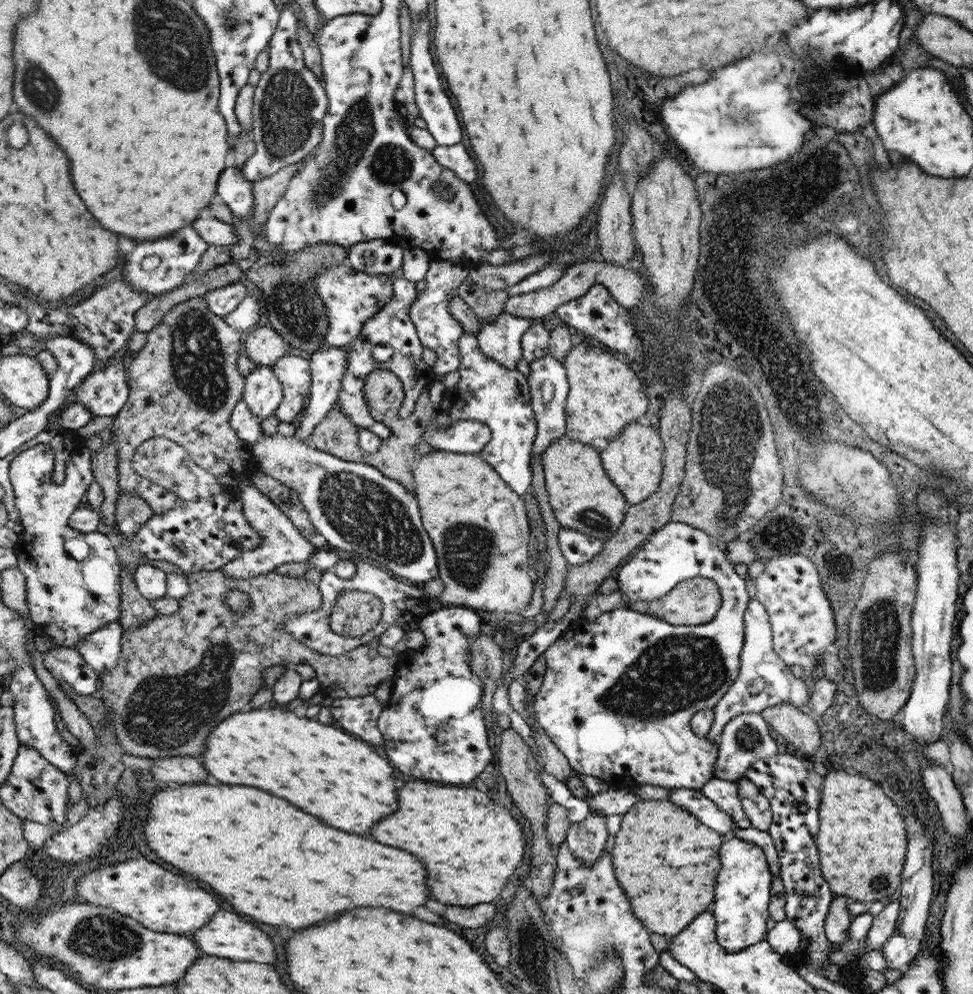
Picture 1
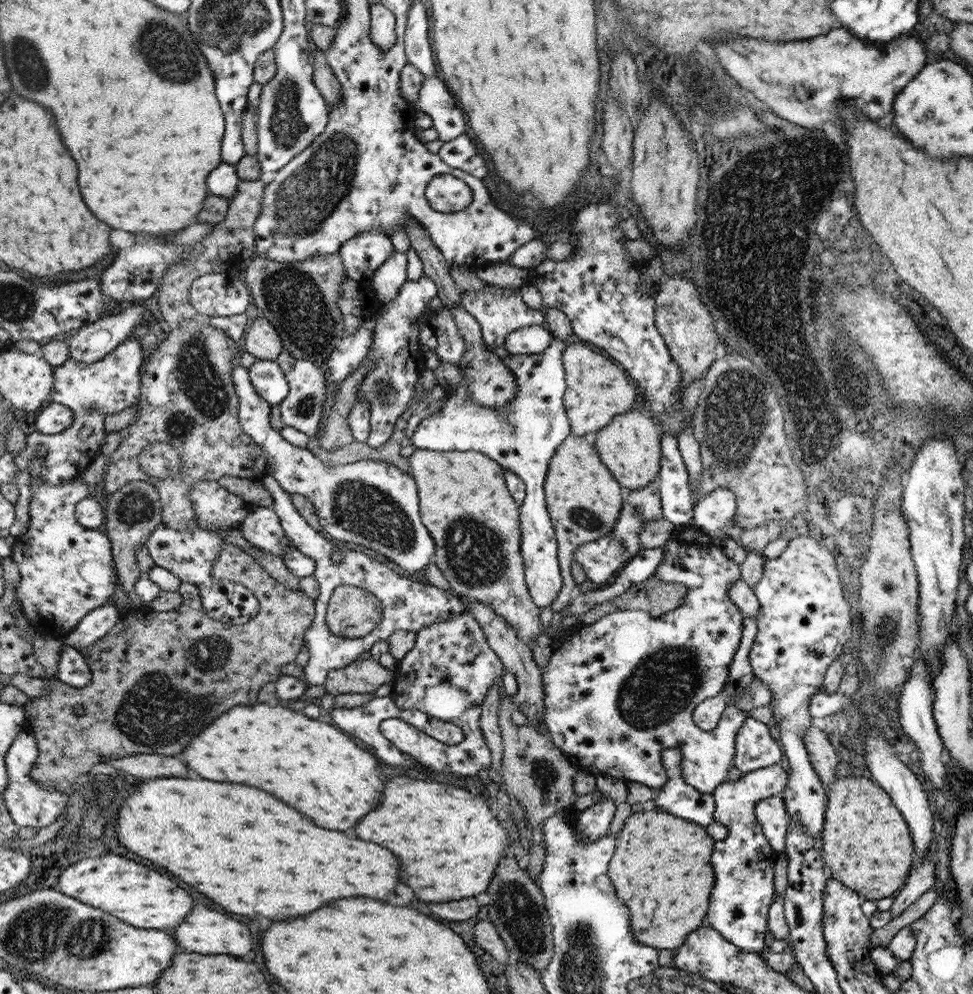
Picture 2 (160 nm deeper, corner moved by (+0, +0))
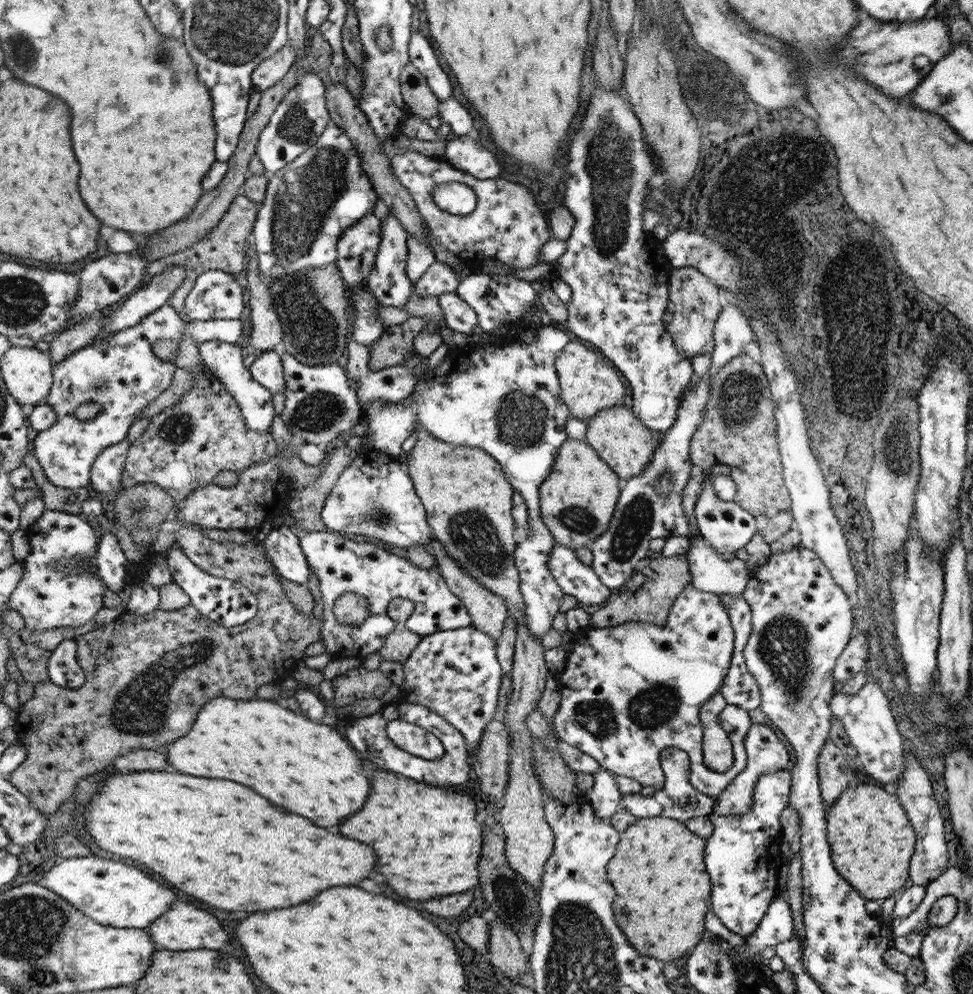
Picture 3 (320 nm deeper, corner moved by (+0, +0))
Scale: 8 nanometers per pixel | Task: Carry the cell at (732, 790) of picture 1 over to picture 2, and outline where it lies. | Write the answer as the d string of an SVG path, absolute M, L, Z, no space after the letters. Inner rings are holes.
M775 764L749 772L740 780L728 780L713 792L714 819L728 828L728 836L716 842L712 856L716 886L710 899L708 924L746 952L760 952L766 948L768 916L775 897L773 870L776 859L781 856L772 848L757 820L757 804L759 800L781 796L787 785L787 775L782 766Z

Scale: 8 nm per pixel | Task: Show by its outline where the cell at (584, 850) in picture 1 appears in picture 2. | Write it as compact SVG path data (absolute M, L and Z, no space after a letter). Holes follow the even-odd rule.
M601 794L601 801L589 806L579 813L573 825L577 829L577 836L586 841L597 841L608 834L610 824L614 818L617 803L608 794Z

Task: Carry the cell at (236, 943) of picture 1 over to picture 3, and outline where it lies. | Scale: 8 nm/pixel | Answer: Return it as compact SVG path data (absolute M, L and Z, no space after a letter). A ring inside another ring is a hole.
M174 902L174 908L166 913L166 916L161 916L162 920L158 920L158 924L148 926L148 932L154 932L154 941L158 942L158 946L162 949L170 950L198 950L198 948L210 948L210 950L220 950L222 946L228 944L228 932L220 926L220 922L210 916L204 910L198 910L192 904Z

